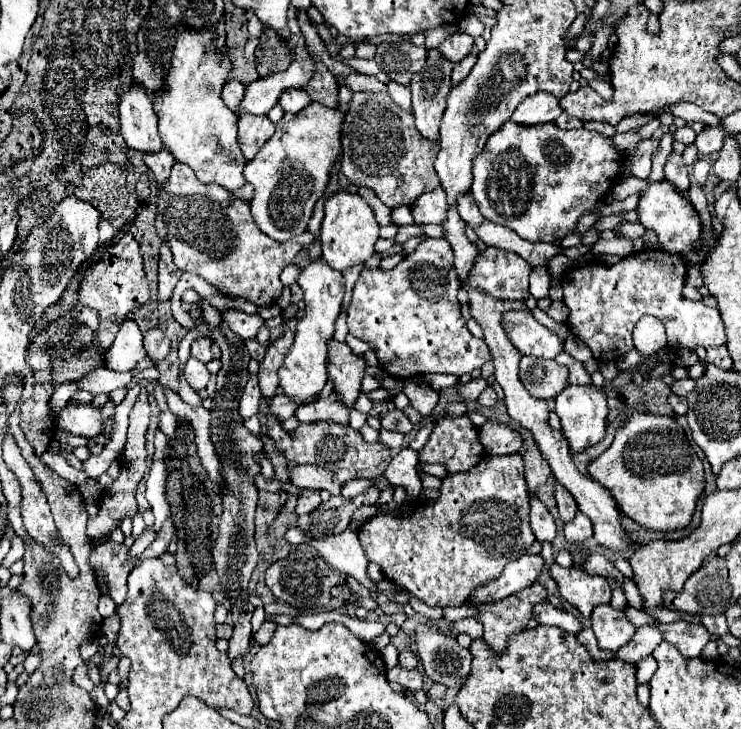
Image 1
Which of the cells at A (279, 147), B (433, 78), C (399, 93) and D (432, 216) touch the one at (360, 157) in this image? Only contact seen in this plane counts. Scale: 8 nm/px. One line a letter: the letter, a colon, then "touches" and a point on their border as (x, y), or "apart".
A: touches (340, 133)
B: touches (419, 131)
C: touches (397, 103)
D: touches (423, 193)

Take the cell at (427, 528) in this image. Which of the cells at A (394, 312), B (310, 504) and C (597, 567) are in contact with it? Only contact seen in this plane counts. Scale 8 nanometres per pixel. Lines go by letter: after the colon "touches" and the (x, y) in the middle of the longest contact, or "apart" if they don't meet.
A: apart
B: apart
C: apart

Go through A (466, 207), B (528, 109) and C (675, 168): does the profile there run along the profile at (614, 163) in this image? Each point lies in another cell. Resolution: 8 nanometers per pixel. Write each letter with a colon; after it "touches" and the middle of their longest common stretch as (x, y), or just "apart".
A: touches (477, 206)
B: touches (530, 125)
C: apart

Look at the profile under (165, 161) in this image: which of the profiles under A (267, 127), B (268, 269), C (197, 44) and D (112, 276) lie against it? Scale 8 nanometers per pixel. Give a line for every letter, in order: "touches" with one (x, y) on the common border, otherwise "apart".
A: apart
B: touches (168, 178)
C: touches (171, 153)
D: apart

